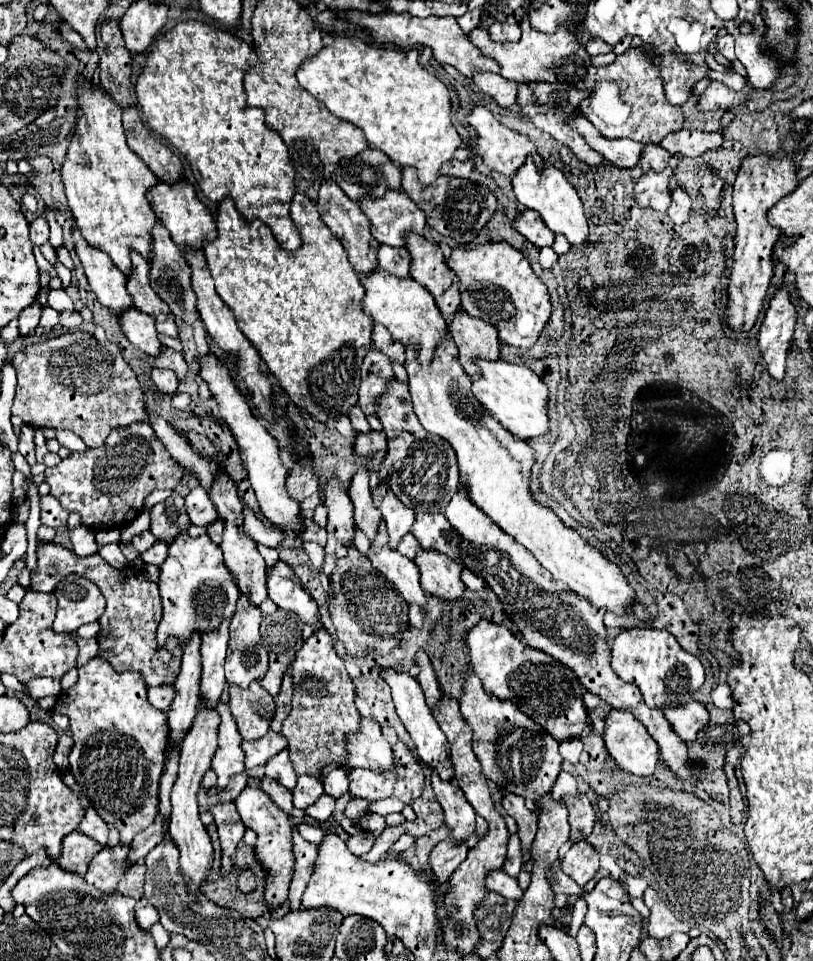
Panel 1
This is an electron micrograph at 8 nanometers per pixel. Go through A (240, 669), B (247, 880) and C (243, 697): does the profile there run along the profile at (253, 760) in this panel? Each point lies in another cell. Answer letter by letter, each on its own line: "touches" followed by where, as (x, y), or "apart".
A: apart
B: apart
C: touches (257, 738)

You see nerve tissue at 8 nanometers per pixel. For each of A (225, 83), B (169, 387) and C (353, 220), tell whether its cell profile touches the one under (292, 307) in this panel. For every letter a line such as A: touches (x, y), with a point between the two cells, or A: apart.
A: touches (267, 225)
B: apart
C: touches (337, 239)

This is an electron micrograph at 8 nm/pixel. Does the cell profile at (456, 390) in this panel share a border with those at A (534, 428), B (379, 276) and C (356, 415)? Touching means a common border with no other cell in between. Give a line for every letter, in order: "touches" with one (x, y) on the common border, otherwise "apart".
A: touches (491, 416)
B: touches (433, 351)
C: apart

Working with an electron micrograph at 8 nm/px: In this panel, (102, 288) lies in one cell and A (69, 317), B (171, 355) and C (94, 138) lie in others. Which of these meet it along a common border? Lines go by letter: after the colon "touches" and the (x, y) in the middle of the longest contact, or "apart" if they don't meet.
A: apart
B: apart
C: touches (99, 249)

